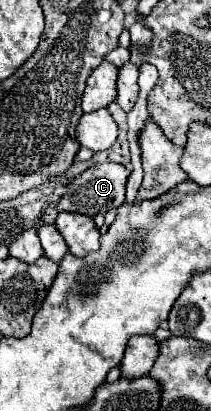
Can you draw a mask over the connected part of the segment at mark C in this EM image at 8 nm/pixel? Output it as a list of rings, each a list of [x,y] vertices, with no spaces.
[[[99,163],[91,169],[87,169],[85,173],[77,175],[71,185],[69,185],[69,193],[65,193],[57,205],[59,211],[71,211],[71,213],[81,213],[81,215],[89,215],[95,217],[97,213],[107,213],[109,209],[115,209],[119,205],[123,205],[125,201],[125,183],[127,183],[129,171],[123,165],[117,163]]]

